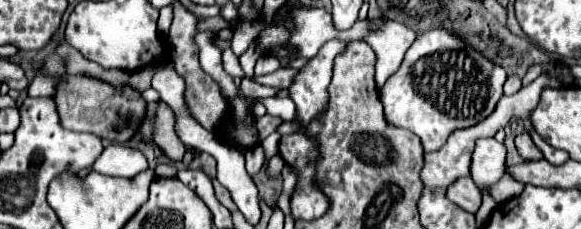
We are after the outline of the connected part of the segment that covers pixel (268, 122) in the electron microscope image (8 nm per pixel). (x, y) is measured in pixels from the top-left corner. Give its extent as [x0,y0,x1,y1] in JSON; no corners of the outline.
[255,114,281,143]

